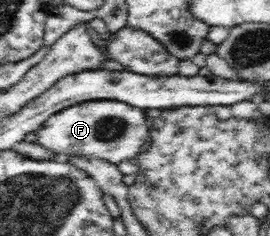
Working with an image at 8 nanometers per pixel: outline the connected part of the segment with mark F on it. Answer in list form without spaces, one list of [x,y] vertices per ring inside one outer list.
[[[98,99],[76,103],[51,115],[37,131],[37,144],[71,157],[97,157],[115,164],[133,159],[149,134],[151,115],[140,107],[133,107],[119,100]]]

